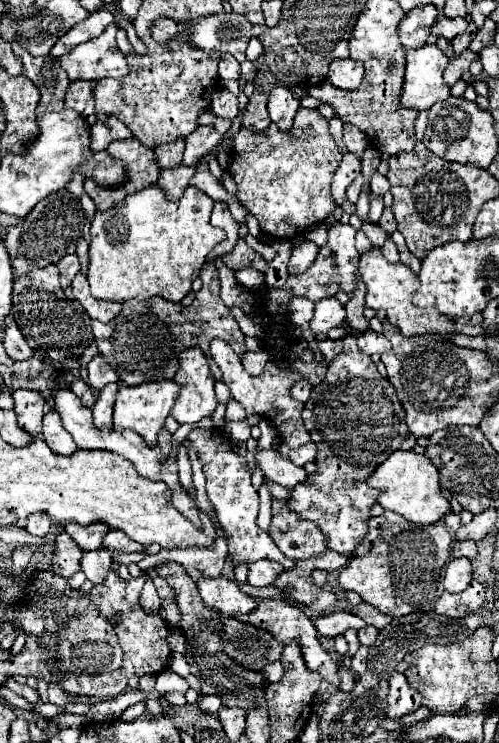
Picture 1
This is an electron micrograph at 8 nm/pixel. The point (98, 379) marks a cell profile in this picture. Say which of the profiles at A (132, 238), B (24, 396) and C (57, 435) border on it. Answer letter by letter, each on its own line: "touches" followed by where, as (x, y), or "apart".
A: apart
B: apart
C: apart

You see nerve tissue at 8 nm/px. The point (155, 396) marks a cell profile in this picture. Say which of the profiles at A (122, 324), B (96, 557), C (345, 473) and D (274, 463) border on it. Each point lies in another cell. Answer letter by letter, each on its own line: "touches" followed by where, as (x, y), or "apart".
A: touches (146, 382)
B: apart
C: apart
D: apart

